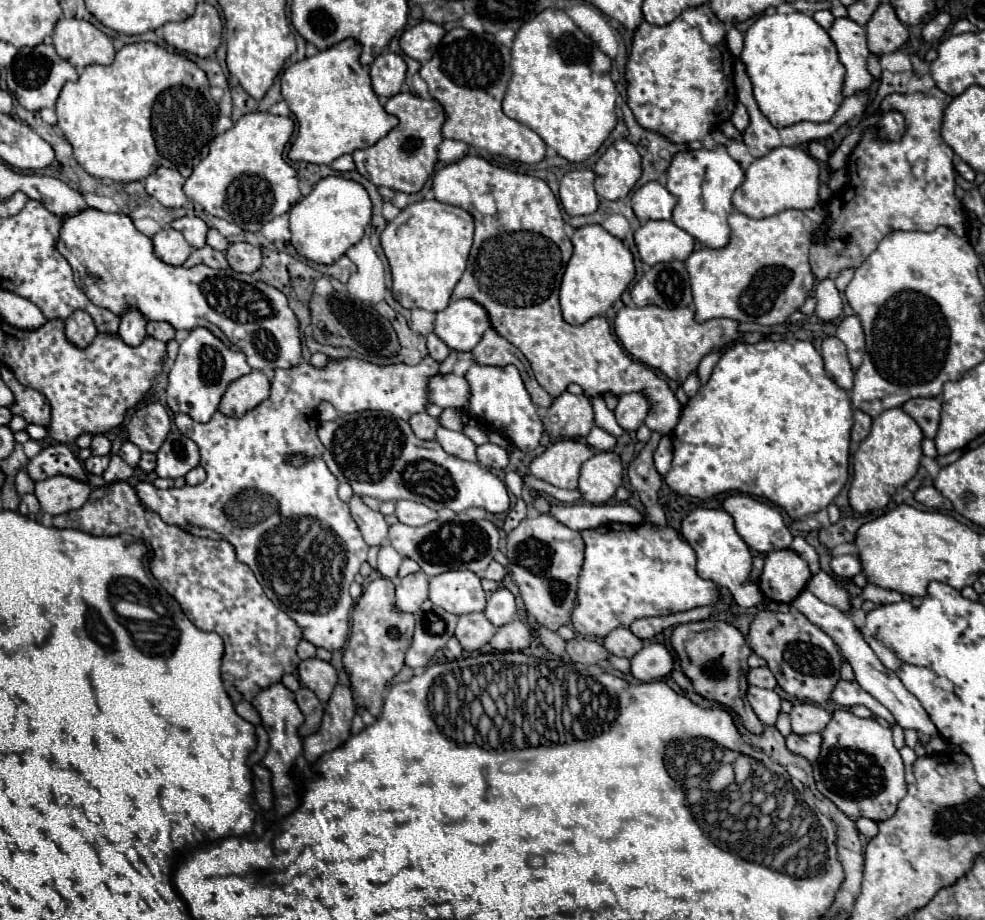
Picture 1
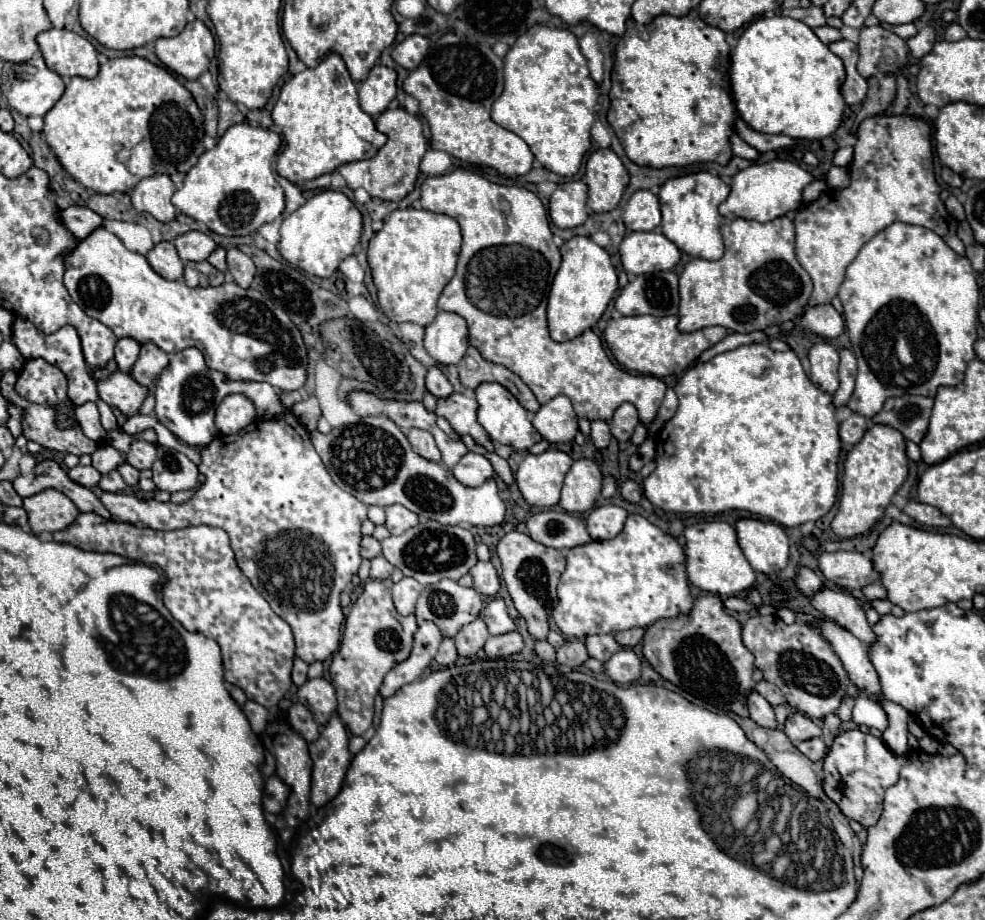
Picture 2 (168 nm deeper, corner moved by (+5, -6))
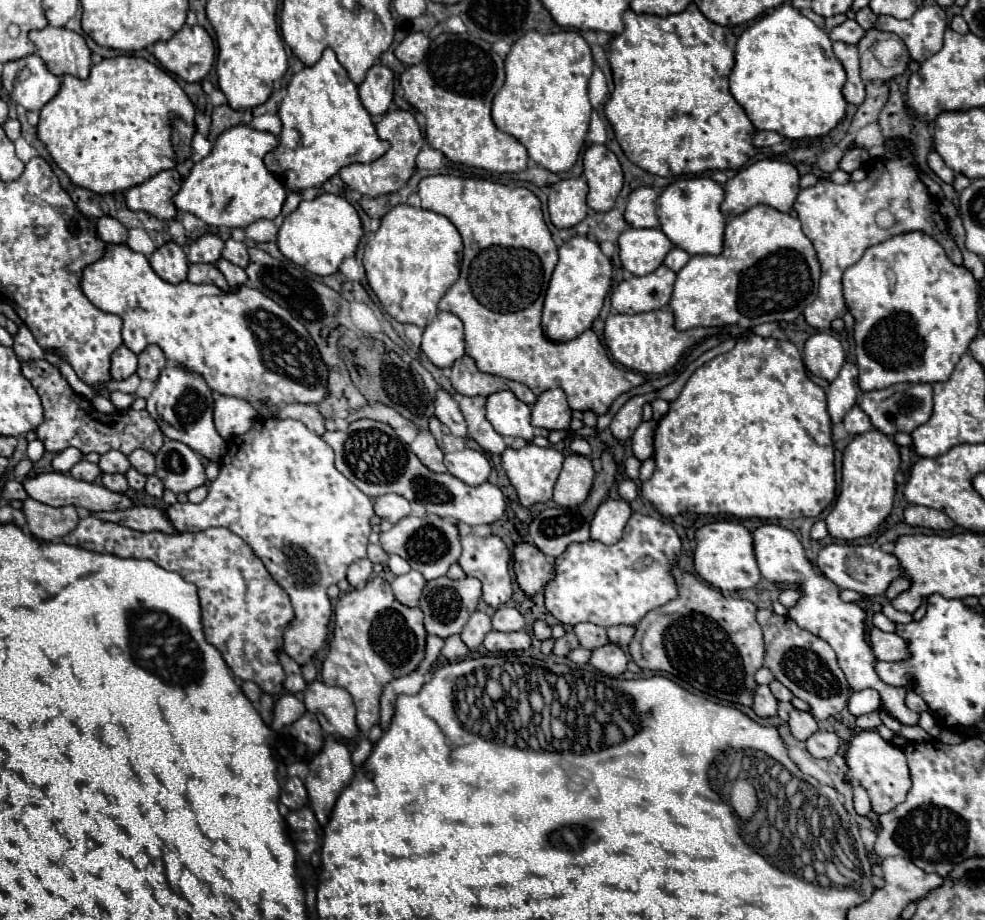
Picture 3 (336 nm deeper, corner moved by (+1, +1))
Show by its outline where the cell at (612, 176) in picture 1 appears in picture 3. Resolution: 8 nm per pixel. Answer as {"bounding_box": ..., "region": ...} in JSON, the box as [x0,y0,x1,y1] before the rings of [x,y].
{"bounding_box":[583,144,623,212],"region":[[[593,144],[583,154],[583,174],[589,184],[587,204],[597,212],[607,212],[623,188],[623,170],[617,156],[603,144]]]}

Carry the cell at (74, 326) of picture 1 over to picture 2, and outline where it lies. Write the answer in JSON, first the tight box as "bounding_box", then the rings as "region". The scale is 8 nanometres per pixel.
{"bounding_box":[13,317,118,431],"region":[[[15,317],[13,343],[17,345],[17,349],[21,351],[21,355],[23,355],[25,359],[45,359],[49,365],[59,367],[59,369],[65,373],[67,383],[69,383],[67,397],[69,397],[75,405],[83,405],[83,403],[87,403],[87,401],[93,401],[98,407],[102,427],[106,431],[118,428],[117,418],[113,414],[110,405],[101,400],[99,395],[95,393],[95,381],[93,381],[91,375],[87,373],[87,365],[85,365],[83,353],[81,353],[81,341],[79,341],[79,335],[77,335],[77,331],[75,331],[73,327],[67,325],[67,327],[59,329],[57,333],[43,335],[43,333],[39,333],[39,329],[35,329],[35,325],[31,325],[29,321],[25,321],[25,319],[21,319],[21,317]]]}

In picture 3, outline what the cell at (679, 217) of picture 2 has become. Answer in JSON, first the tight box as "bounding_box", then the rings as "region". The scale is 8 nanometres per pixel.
{"bounding_box":[657,178,725,254],"region":[[[681,178],[669,184],[657,200],[657,216],[663,234],[679,248],[695,254],[721,254],[725,216],[719,206],[723,202],[723,186],[711,178]]]}

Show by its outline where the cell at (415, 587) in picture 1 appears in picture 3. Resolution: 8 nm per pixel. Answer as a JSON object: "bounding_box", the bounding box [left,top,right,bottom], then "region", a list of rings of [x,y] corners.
{"bounding_box":[391,570,425,606],"region":[[[411,570],[411,572],[403,574],[403,576],[397,576],[391,582],[391,588],[393,588],[395,598],[399,602],[403,602],[405,606],[417,606],[423,586],[425,586],[425,578],[417,570]]]}

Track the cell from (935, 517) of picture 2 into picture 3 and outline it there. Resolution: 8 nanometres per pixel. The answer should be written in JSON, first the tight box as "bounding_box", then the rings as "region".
{"bounding_box":[905,504,955,530],"region":[[[915,504],[905,508],[905,522],[911,526],[923,526],[931,530],[951,530],[955,526],[955,522],[947,518],[947,514],[943,514],[941,510],[933,510],[927,506],[915,506]]]}

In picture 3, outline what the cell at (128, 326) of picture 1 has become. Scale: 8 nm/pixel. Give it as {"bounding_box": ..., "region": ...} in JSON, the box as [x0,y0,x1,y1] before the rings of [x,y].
{"bounding_box":[111,344,137,380],"region":[[[121,344],[111,358],[111,376],[113,380],[123,380],[135,372],[137,372],[137,354],[131,352],[125,344]]]}

